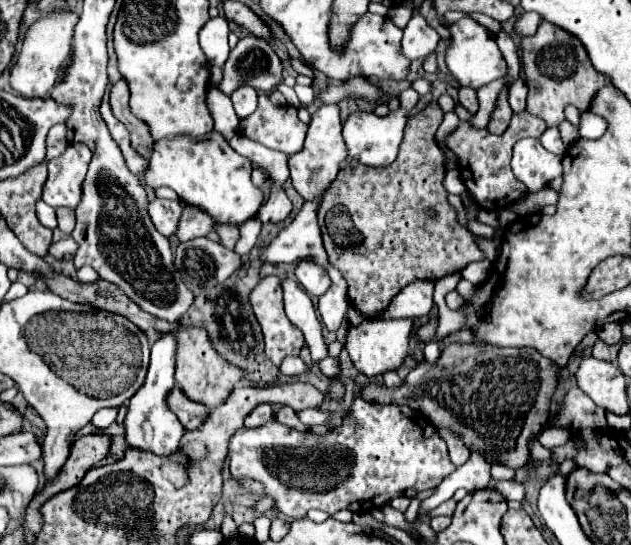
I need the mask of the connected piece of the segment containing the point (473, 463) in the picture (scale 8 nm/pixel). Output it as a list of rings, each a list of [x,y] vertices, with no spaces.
[[[471,452],[469,460],[467,460],[463,466],[459,466],[451,476],[447,476],[447,478],[435,488],[435,494],[433,494],[431,498],[423,500],[421,512],[429,512],[429,510],[433,510],[435,506],[439,506],[441,502],[449,500],[449,498],[455,494],[455,490],[459,490],[459,488],[465,488],[465,490],[469,490],[469,492],[487,488],[489,478],[491,478],[489,468],[491,468],[491,464],[487,462],[487,458],[483,458],[479,452]]]

